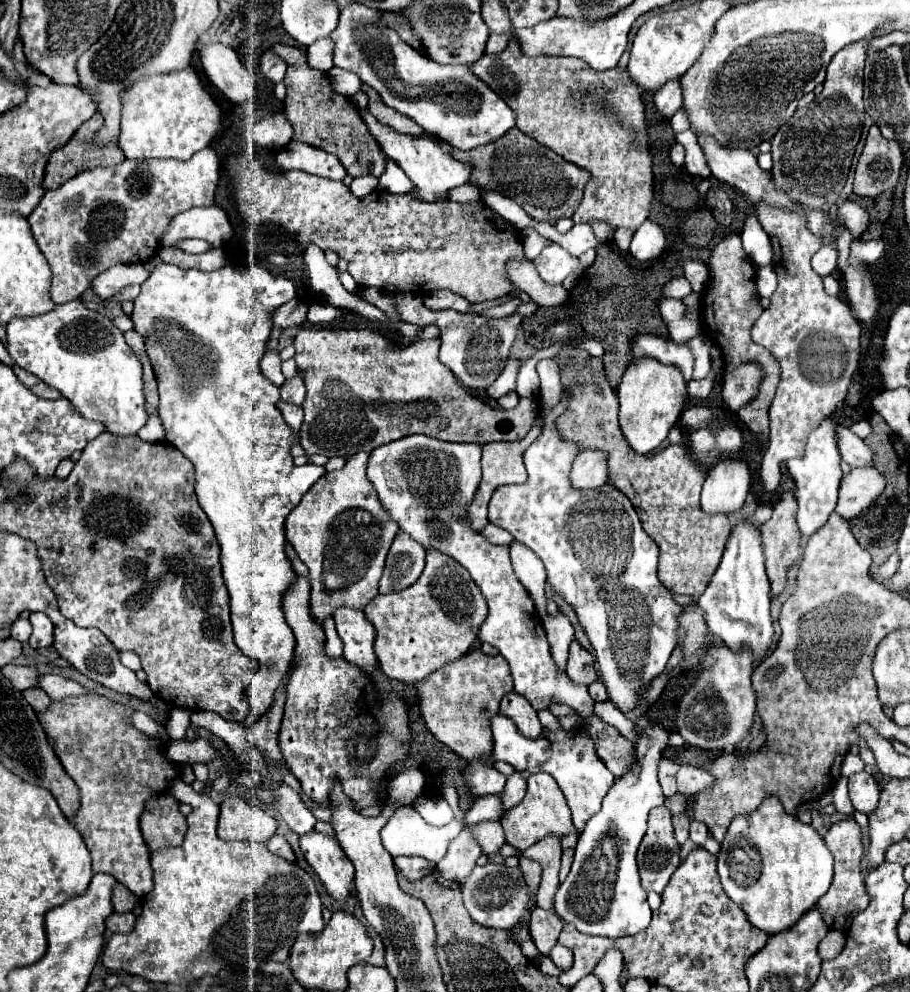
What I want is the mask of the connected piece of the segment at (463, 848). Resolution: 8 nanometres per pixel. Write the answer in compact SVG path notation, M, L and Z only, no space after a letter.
M463 829L457 839L451 841L447 855L437 863L437 871L449 879L449 881L461 881L465 879L471 869L475 867L475 861L483 855L475 835L471 829Z

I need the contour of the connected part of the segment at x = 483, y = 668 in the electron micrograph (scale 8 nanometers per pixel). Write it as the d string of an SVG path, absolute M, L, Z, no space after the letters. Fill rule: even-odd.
M475 649L465 653L453 661L453 665L445 665L427 677L417 687L421 715L427 723L427 729L447 747L451 747L457 755L467 761L489 759L493 749L493 735L489 727L489 719L499 713L499 703L505 693L513 691L513 679L509 673L509 665L505 665L501 655L489 657L483 651Z

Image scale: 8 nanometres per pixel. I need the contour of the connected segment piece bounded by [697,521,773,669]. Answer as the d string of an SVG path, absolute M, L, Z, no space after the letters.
M743 521L729 535L723 559L715 571L705 593L699 595L697 605L705 609L705 621L713 635L717 635L735 653L749 649L753 655L753 669L767 657L773 645L773 619L769 613L769 579L765 573L765 557L761 549L761 533L755 525Z

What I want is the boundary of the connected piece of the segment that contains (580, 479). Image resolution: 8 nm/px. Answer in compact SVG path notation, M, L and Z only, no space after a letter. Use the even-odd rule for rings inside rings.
M581 451L571 465L569 481L571 487L581 491L581 489L597 489L605 485L607 469L605 469L605 455L593 453L593 451Z

